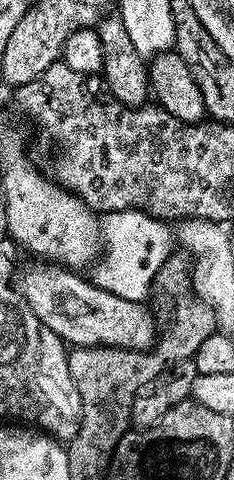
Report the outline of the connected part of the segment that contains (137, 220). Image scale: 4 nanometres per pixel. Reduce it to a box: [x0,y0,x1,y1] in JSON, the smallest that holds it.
[91,208,175,301]

